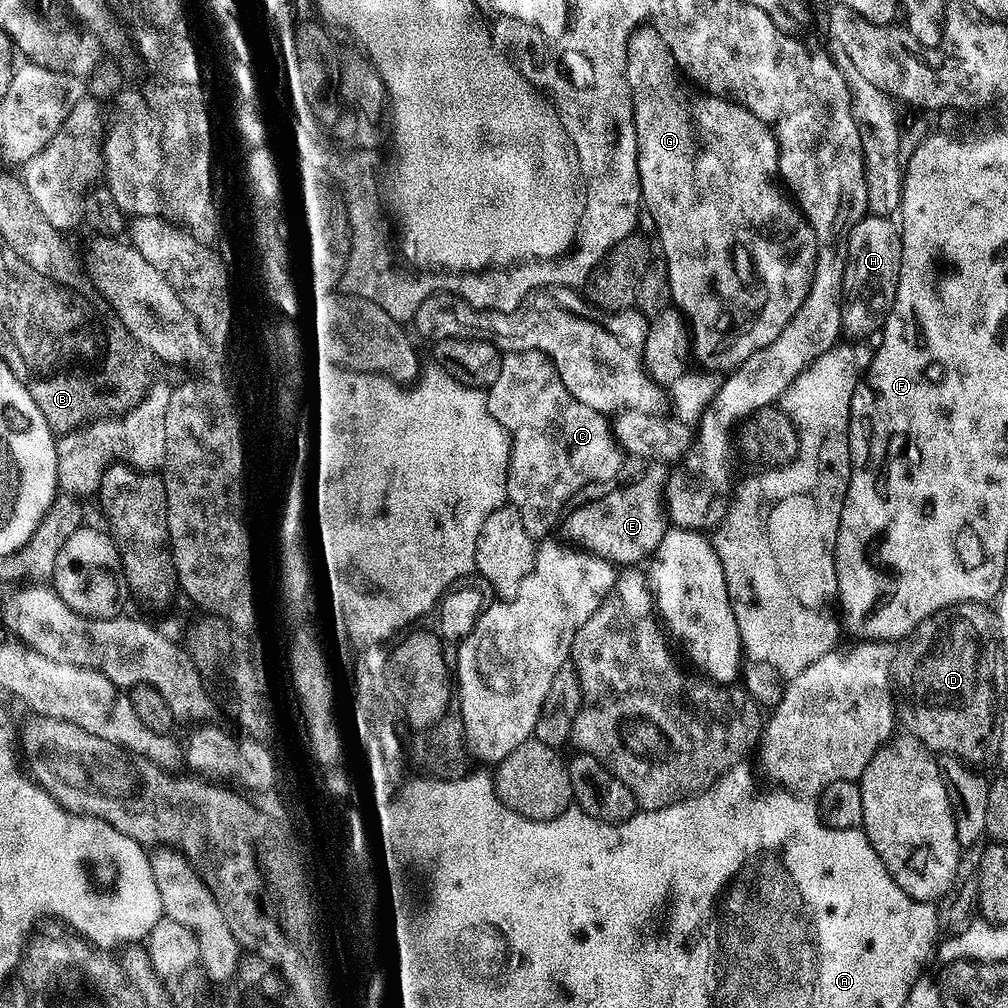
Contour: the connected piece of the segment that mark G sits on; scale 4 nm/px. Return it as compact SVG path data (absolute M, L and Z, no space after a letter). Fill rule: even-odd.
M641 26L629 38L626 78L630 86L632 109L634 110L640 199L646 209L646 216L652 219L652 224L656 227L656 236L660 239L661 250L664 251L662 264L668 269L668 285L672 295L672 304L679 309L683 319L689 325L692 323L692 348L696 351L697 362L704 368L713 368L716 372L721 371L720 373L725 370L735 370L739 364L746 362L746 358L750 358L758 350L762 350L762 346L770 346L770 342L774 342L774 338L778 338L778 334L782 334L782 326L786 326L786 322L790 322L790 318L794 318L798 306L802 306L802 302L810 290L810 282L816 265L816 239L812 233L812 227L805 220L803 212L792 208L791 199L785 195L778 183L780 151L775 145L775 138L771 130L762 126L756 116L749 114L747 108L741 108L731 102L727 108L716 108L716 104L712 104L715 96L711 100L696 100L696 96L688 96L688 92L684 92L684 88L680 88L680 80L676 80L676 72L672 72L670 46L666 46L666 42L662 42L656 28Z

